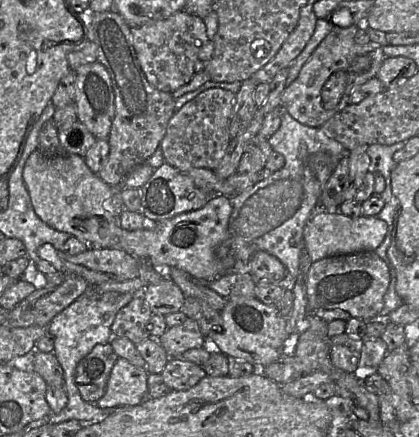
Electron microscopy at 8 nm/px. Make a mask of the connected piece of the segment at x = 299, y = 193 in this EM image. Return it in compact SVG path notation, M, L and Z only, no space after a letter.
M283 110L280 128L268 138L273 151L280 153L285 158L282 169L267 173L261 181L244 192L227 196L231 200L232 212L227 227L228 246L230 247L236 263L232 271L243 271L247 269L251 257L259 251L265 251L276 258L286 268L286 286L290 287L299 270L299 260L304 249L304 228L312 214L320 210L318 203L322 194L322 186L308 165L311 155L324 153L331 157L333 167L336 168L340 159L347 155L345 148L336 140L328 137L321 128L313 128L296 121L287 111Z

